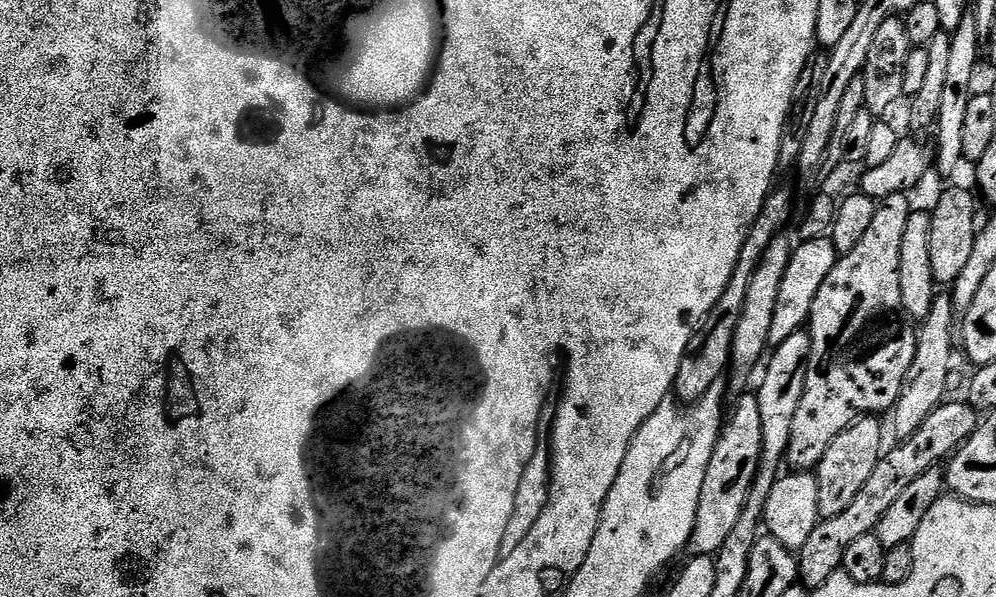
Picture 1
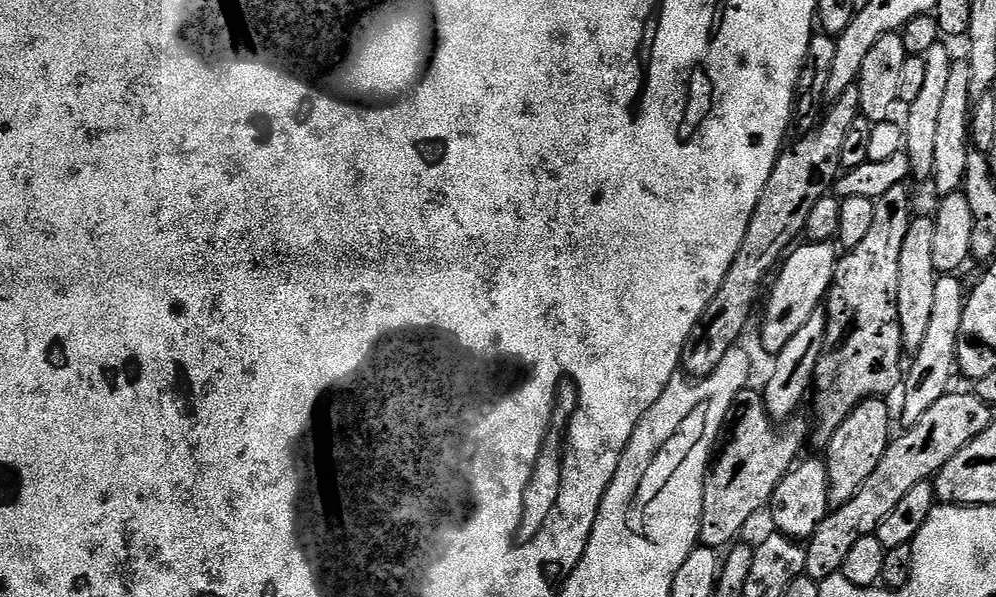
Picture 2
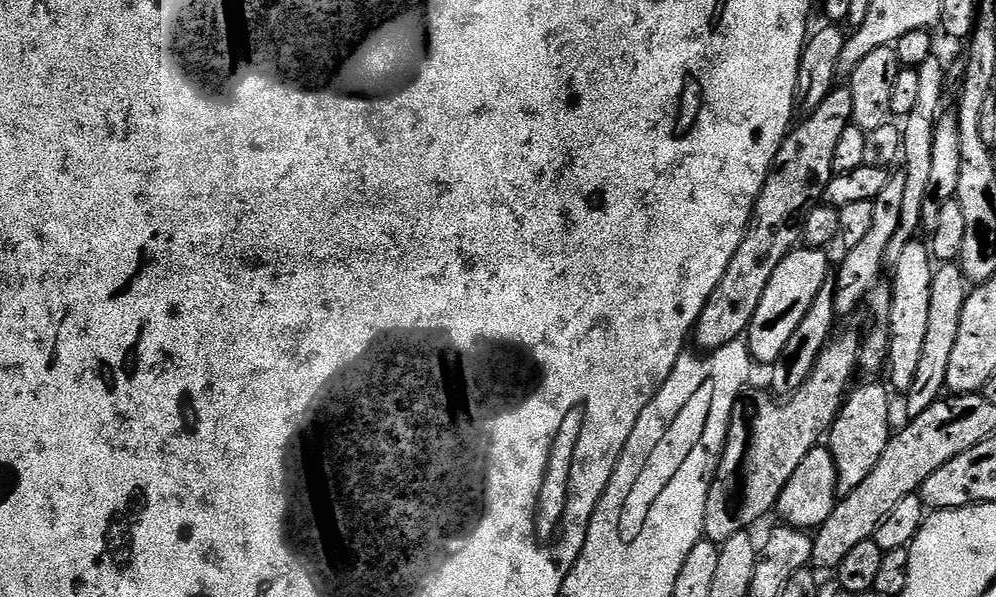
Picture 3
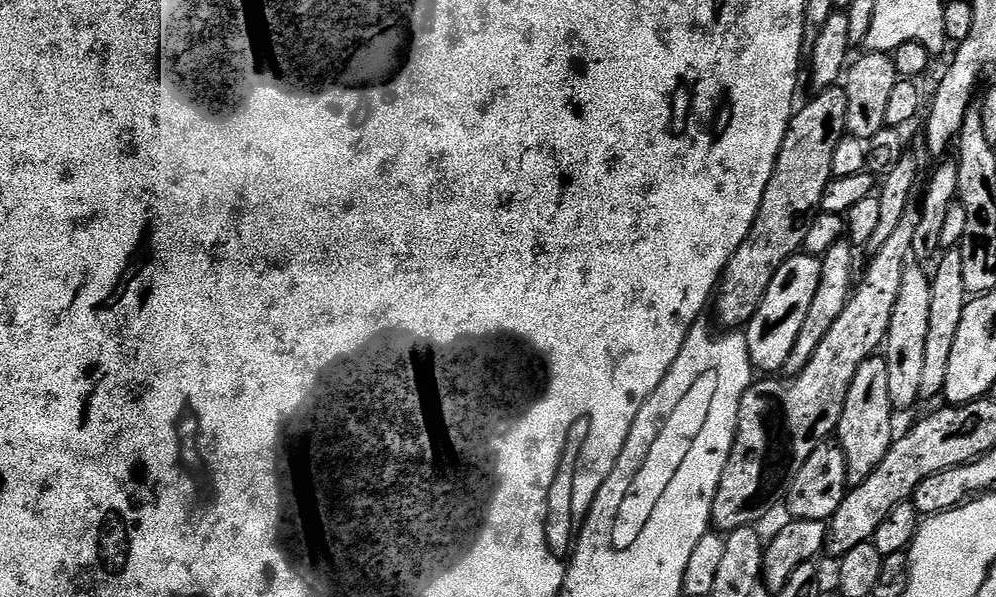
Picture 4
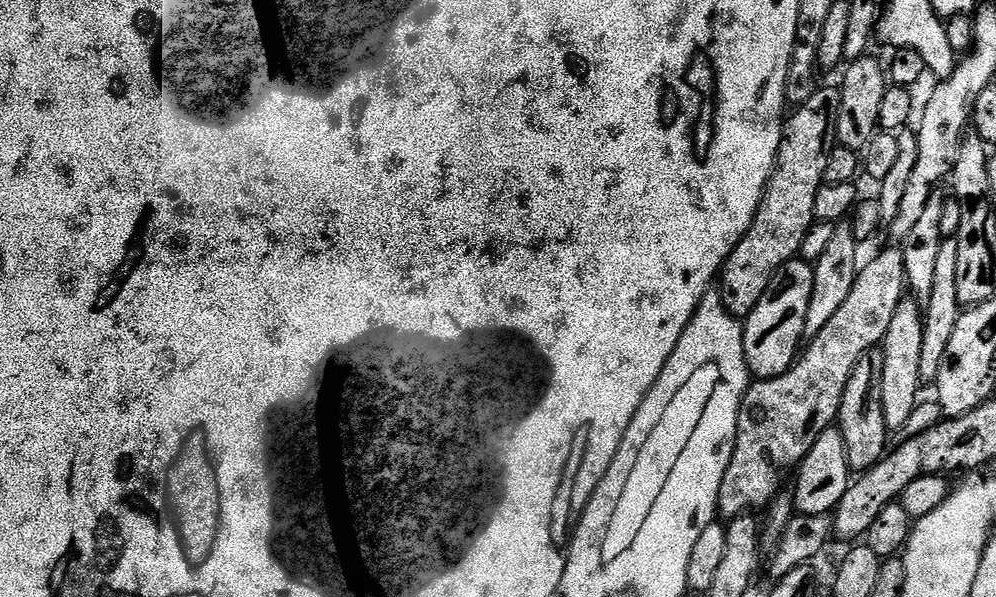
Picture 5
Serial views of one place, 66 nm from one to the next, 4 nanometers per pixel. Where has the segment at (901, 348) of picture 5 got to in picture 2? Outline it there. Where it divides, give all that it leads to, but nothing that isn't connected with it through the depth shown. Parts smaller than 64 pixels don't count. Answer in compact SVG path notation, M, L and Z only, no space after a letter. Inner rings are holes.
M917 215L910 222L910 230L906 230L906 239L902 242L902 254L898 254L898 322L902 326L902 342L905 353L914 354L922 341L926 339L926 330L930 326L934 307L934 286L938 275L934 266L934 226L935 219L931 215Z

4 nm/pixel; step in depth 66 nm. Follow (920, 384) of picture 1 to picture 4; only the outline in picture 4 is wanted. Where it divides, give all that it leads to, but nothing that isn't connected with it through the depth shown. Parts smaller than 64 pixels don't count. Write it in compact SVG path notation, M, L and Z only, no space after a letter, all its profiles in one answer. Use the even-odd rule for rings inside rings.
M948 250L939 257L935 265L936 273L931 273L932 289L930 290L930 331L926 333L926 363L922 374L921 397L925 401L939 397L946 382L946 365L950 362L950 350L954 350L954 337L958 334L958 322L962 322L962 310L970 299L966 290L966 281L962 279L962 254L959 250Z

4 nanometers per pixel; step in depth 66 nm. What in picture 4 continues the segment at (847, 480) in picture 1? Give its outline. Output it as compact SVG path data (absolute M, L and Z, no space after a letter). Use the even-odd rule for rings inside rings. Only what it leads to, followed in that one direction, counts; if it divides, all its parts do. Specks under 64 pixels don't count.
M874 354L858 366L858 374L846 394L846 406L835 431L846 458L849 485L866 482L866 478L878 470L878 462L886 458L894 439L892 416L894 409L890 402L890 386L886 386L886 362L883 355Z

